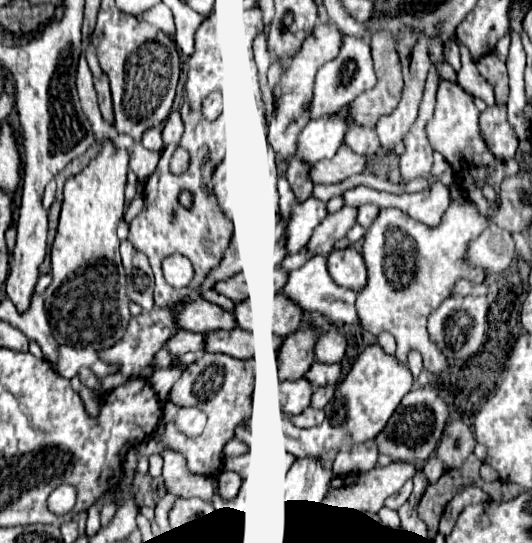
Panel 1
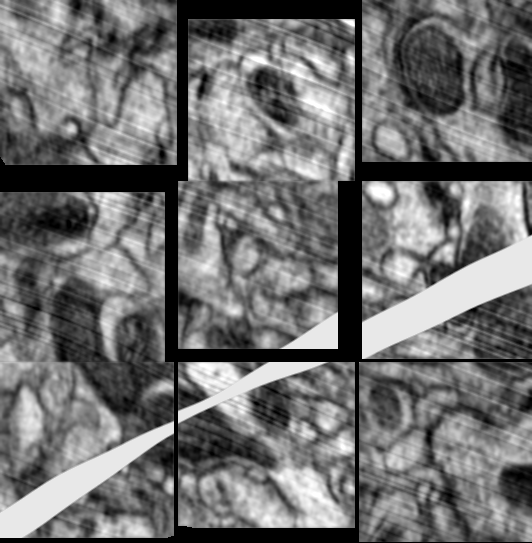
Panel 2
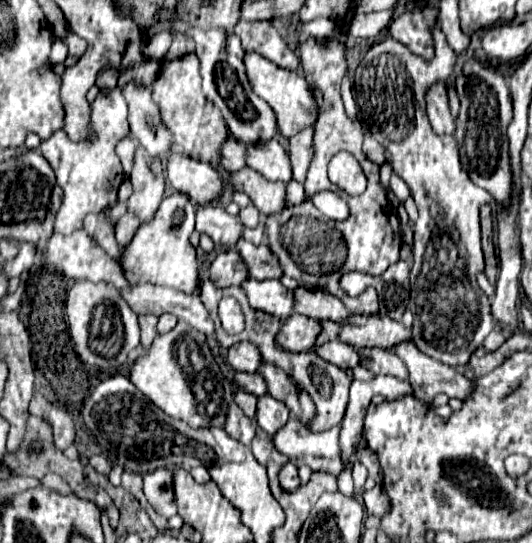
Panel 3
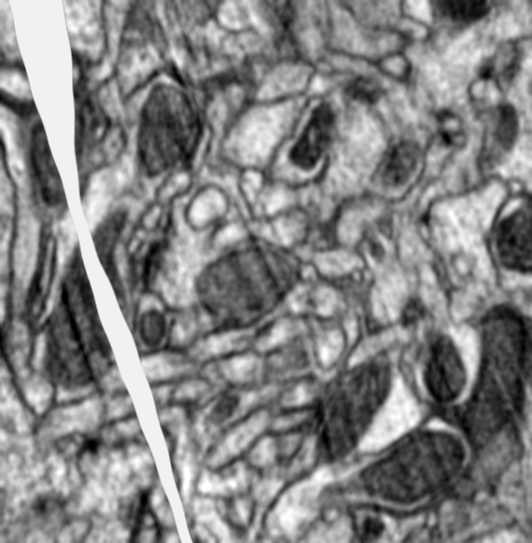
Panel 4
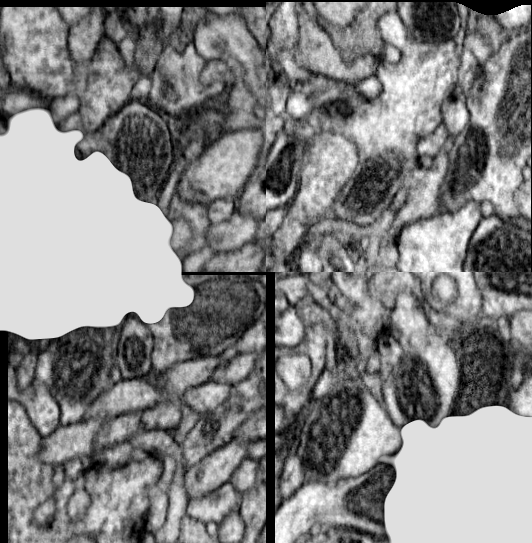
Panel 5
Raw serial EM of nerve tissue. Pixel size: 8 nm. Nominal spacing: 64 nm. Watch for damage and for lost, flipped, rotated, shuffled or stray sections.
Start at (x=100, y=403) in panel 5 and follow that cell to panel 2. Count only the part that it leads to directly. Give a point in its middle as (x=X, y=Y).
(x=430, y=344)

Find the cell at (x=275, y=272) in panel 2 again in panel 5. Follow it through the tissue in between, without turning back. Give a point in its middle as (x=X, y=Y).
(x=239, y=368)

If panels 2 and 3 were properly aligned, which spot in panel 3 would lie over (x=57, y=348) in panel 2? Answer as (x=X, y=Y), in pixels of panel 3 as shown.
(x=27, y=341)

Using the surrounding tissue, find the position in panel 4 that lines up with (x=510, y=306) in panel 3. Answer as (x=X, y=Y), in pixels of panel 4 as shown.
(x=14, y=341)

